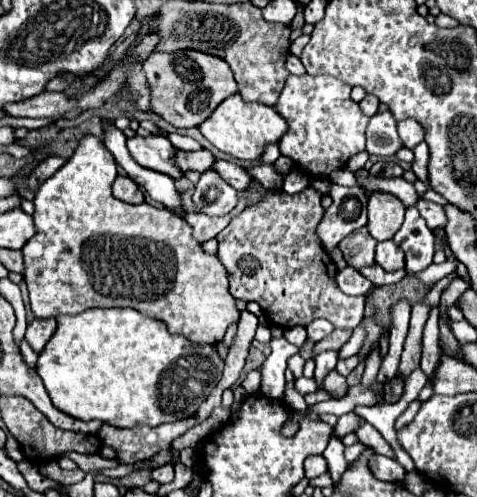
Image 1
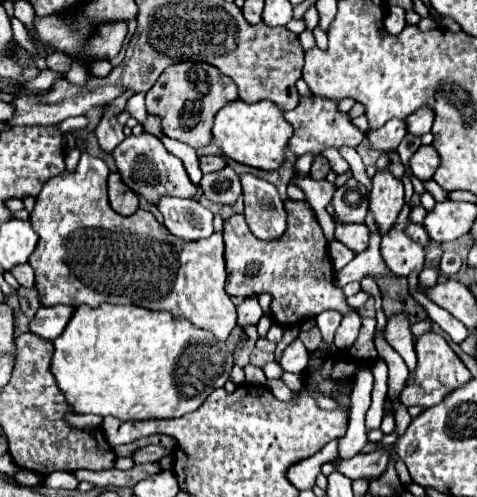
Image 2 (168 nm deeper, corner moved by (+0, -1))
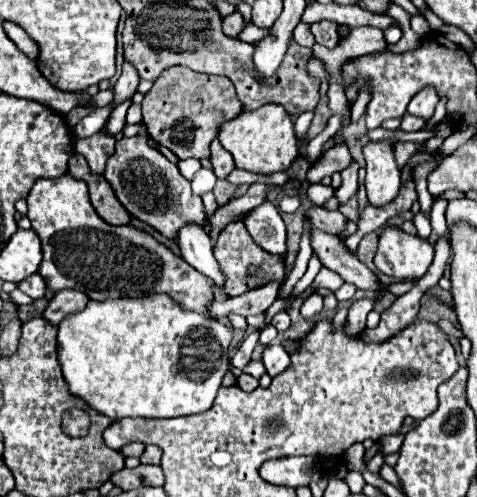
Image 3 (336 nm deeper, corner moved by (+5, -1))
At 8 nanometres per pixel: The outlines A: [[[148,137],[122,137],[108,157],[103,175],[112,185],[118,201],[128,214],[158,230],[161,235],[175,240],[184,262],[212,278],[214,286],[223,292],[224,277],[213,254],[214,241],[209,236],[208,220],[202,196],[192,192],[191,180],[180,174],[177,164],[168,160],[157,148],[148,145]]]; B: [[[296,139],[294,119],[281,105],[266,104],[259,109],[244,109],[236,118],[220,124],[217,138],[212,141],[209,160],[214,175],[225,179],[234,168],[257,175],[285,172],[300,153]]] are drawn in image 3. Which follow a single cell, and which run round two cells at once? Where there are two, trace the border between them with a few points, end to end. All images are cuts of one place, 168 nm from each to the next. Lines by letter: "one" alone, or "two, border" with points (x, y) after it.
A: two, border (205, 226), (198, 222), (189, 221), (177, 232), (176, 240)
B: two, border (217, 137), (217, 140), (232, 157), (235, 167)

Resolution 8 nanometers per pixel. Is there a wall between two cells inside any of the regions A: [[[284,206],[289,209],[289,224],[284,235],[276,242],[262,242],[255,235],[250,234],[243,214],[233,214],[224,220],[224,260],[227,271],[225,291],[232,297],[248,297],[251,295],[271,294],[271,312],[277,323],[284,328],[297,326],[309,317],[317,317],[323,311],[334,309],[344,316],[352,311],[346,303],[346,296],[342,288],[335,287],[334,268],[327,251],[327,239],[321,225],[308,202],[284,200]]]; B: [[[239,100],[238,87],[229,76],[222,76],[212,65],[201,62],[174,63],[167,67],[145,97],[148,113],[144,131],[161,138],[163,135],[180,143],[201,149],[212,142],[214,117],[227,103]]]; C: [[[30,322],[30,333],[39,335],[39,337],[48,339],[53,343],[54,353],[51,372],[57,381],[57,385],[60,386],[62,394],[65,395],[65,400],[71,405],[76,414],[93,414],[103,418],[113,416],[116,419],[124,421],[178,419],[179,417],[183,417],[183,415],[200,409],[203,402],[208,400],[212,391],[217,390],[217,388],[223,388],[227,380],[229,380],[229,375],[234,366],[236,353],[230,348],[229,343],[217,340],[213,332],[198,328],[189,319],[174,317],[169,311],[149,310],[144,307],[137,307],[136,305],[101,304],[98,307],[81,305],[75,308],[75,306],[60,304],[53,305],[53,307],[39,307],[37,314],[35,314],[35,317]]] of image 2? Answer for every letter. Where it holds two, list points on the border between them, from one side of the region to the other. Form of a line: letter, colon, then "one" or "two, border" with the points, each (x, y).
A: one
B: two, border (148, 115), (153, 114), (157, 117), (164, 134)
C: two, border (76, 308), (62, 331), (51, 341)

